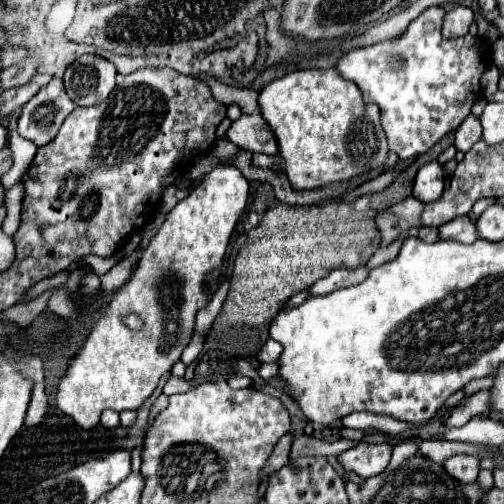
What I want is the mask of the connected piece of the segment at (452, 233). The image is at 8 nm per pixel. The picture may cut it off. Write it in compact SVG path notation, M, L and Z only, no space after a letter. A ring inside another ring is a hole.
M459 216L447 224L443 224L439 228L439 238L441 240L457 240L457 242L463 242L463 244L471 244L479 238L477 230L475 230L475 224L469 216Z

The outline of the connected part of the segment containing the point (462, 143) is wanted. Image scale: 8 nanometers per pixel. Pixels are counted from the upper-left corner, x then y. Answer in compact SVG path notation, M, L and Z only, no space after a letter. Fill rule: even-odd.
M469 114L455 130L455 148L467 152L477 140L481 140L481 124L473 114Z

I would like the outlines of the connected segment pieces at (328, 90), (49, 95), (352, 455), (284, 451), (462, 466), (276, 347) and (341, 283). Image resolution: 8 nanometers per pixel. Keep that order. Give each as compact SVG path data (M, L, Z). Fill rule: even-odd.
M311 68L311 70L293 70L293 72L285 74L285 76L277 78L277 80L273 80L273 82L269 82L269 84L261 90L261 94L259 94L259 106L261 106L261 116L265 118L265 122L271 126L271 130L273 130L275 136L277 136L279 156L281 156L283 162L285 162L285 172L287 172L289 182L291 182L291 186L293 186L295 190L313 190L313 188L321 188L321 186L331 184L331 182L347 182L347 180L351 180L351 178L355 178L355 176L361 176L361 174L367 174L367 172L379 168L379 164L383 164L383 160L387 158L389 148L387 148L385 132L383 132L381 124L379 124L379 108L377 108L375 104L365 104L365 102L361 100L359 88L357 88L353 82L343 80L339 74L335 74L335 68L329 68L329 70L313 70L313 68Z
M51 78L51 82L37 92L21 110L19 134L37 146L47 144L57 136L63 120L71 114L75 104L69 100L61 78Z
M359 442L357 446L339 454L337 460L343 464L343 468L353 470L361 478L367 478L367 476L377 476L387 468L391 460L391 450L393 446L387 442L383 444Z
M285 434L279 444L275 446L275 452L271 454L271 460L267 462L267 468L263 468L263 476L277 472L281 466L285 466L289 462L289 450L293 444L293 434Z
M455 454L455 456L447 458L447 460L443 462L443 466L447 468L447 472L449 472L451 476L455 476L455 480L469 484L469 482L477 480L479 462L481 462L479 456L471 456L471 454Z
M269 338L267 342L265 342L265 346L261 348L261 352L259 352L259 360L261 362L277 362L279 360L279 356L281 356L281 352L283 352L283 346L279 344L279 342L275 342L273 338Z
M359 266L357 270L333 270L327 278L321 278L317 280L311 288L309 288L309 296L323 296L323 294L329 294L329 292L335 292L339 288L347 288L347 286L353 286L353 284L359 284L367 278L367 268L365 266Z

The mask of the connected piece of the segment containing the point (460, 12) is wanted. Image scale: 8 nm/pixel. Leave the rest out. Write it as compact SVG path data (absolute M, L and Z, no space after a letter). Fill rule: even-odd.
M455 6L445 14L441 34L445 38L463 36L463 34L467 34L471 22L473 22L473 10L467 8L467 6Z

